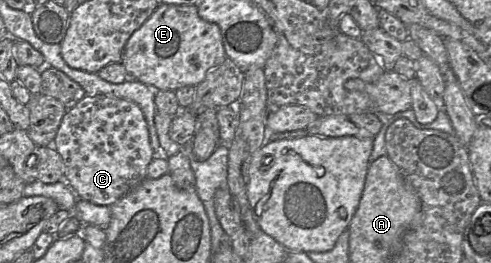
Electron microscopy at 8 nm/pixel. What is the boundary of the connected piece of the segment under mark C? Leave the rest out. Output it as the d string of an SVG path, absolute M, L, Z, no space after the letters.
M106 95L85 96L64 115L53 147L65 165L65 179L78 198L111 206L147 178L148 166L155 157L145 115L134 102Z

